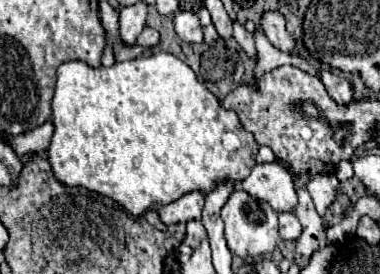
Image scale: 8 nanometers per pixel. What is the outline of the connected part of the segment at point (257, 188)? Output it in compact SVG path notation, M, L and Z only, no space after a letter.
M257 163L241 187L255 199L267 201L275 211L291 211L297 205L293 177L279 163Z

